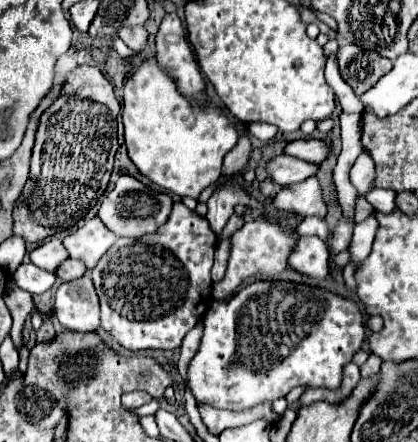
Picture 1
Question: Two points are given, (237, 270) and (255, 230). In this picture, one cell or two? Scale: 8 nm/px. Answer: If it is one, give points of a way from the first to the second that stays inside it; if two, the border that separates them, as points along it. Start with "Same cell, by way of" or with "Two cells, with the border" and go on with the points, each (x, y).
Same cell, by way of (256, 254)

